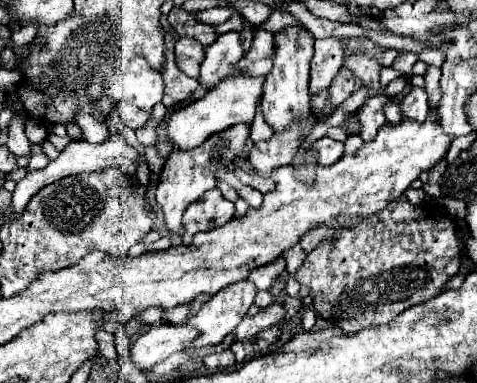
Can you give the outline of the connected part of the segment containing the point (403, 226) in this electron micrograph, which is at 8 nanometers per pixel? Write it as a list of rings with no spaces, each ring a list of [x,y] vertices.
[[[403,195],[398,201],[392,201],[388,203],[386,209],[382,209],[380,213],[360,221],[360,225],[352,227],[352,229],[336,229],[336,235],[334,239],[330,241],[322,241],[312,253],[308,253],[306,261],[300,265],[300,269],[296,271],[296,281],[300,285],[306,285],[310,289],[310,297],[312,297],[312,303],[314,303],[314,309],[318,313],[318,317],[322,321],[328,321],[330,325],[334,327],[340,327],[344,333],[356,333],[356,331],[362,331],[362,329],[368,329],[368,327],[376,327],[380,323],[386,323],[386,321],[392,321],[398,313],[402,313],[404,309],[412,307],[412,305],[420,305],[432,297],[436,297],[436,293],[442,291],[444,283],[448,279],[452,279],[460,269],[460,241],[458,241],[458,235],[456,235],[456,225],[452,219],[448,217],[440,217],[436,219],[434,213],[424,213],[422,209],[416,213],[416,205],[408,203],[408,199]]]

